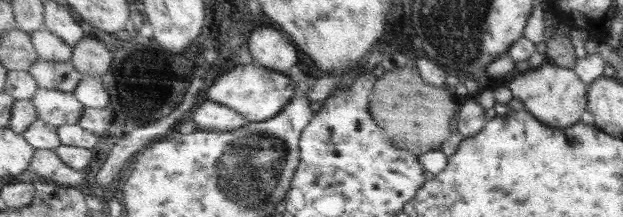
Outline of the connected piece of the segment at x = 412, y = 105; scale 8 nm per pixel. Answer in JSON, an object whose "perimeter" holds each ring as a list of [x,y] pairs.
{"perimeter":[[[397,68],[393,72],[387,72],[383,78],[377,79],[375,84],[375,94],[371,98],[371,116],[378,122],[382,128],[387,128],[389,134],[393,136],[393,144],[396,147],[402,147],[405,150],[420,155],[424,152],[432,150],[441,150],[443,144],[448,138],[451,138],[451,124],[457,116],[459,106],[454,105],[453,98],[451,98],[451,89],[437,88],[431,86],[423,80],[422,74],[419,70],[411,70],[411,68]]]}

